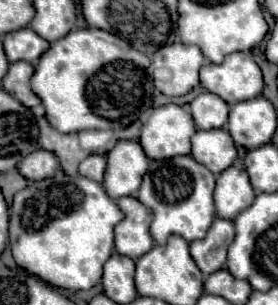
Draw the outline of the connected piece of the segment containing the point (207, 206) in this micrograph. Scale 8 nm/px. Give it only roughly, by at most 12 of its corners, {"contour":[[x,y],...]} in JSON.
{"contour":[[190,155],[150,161],[138,201],[158,245],[202,239],[214,175]]}

